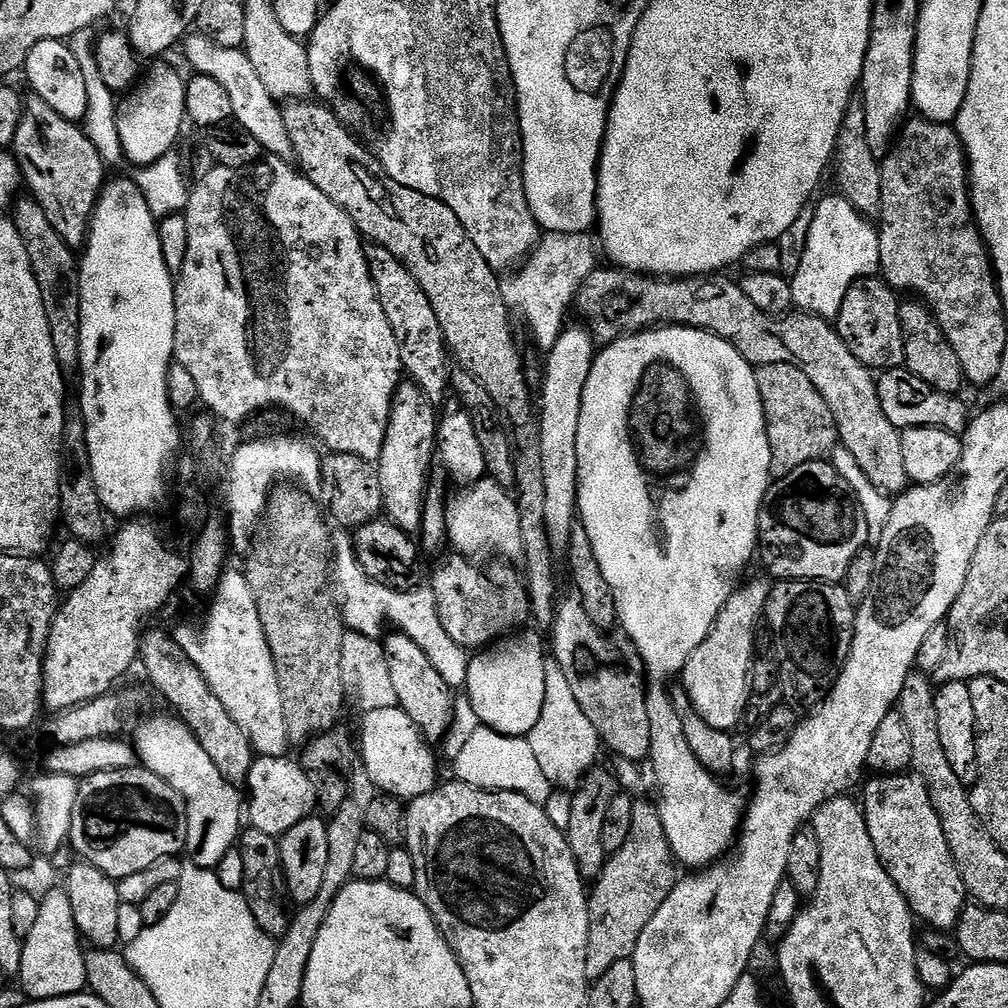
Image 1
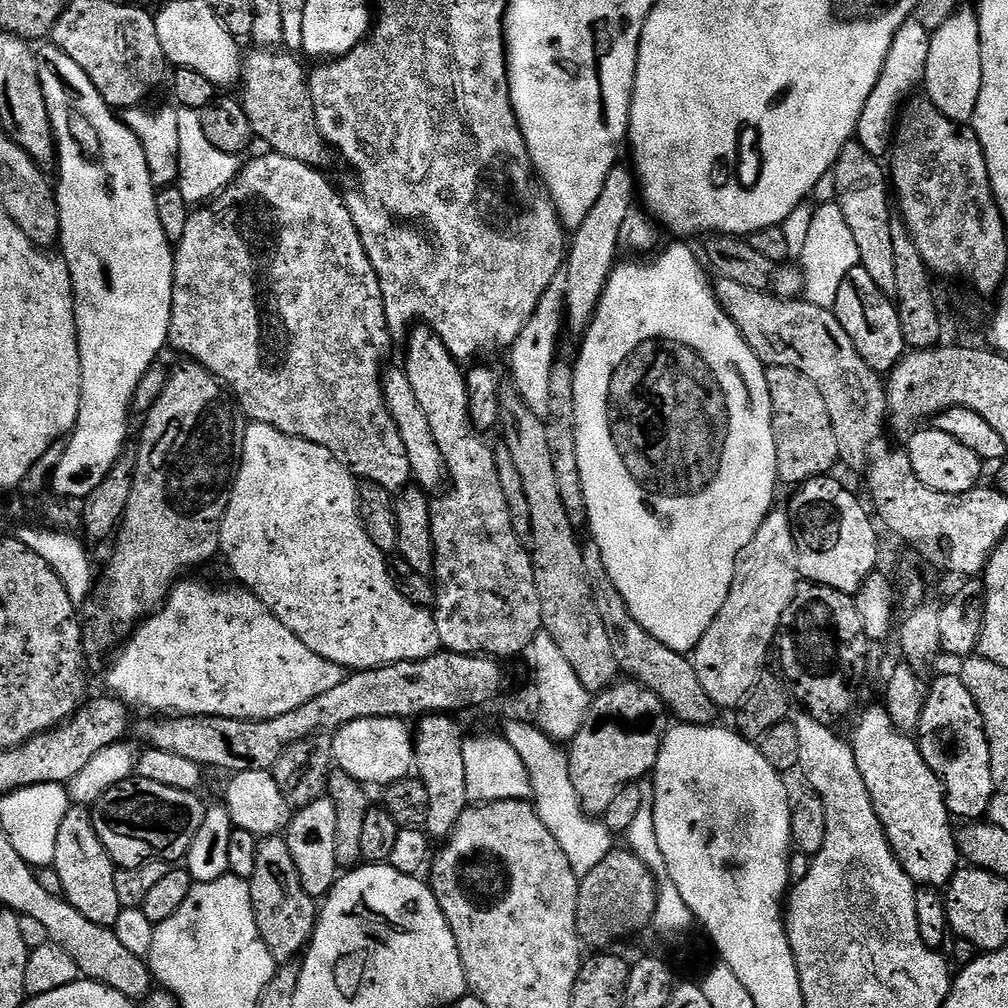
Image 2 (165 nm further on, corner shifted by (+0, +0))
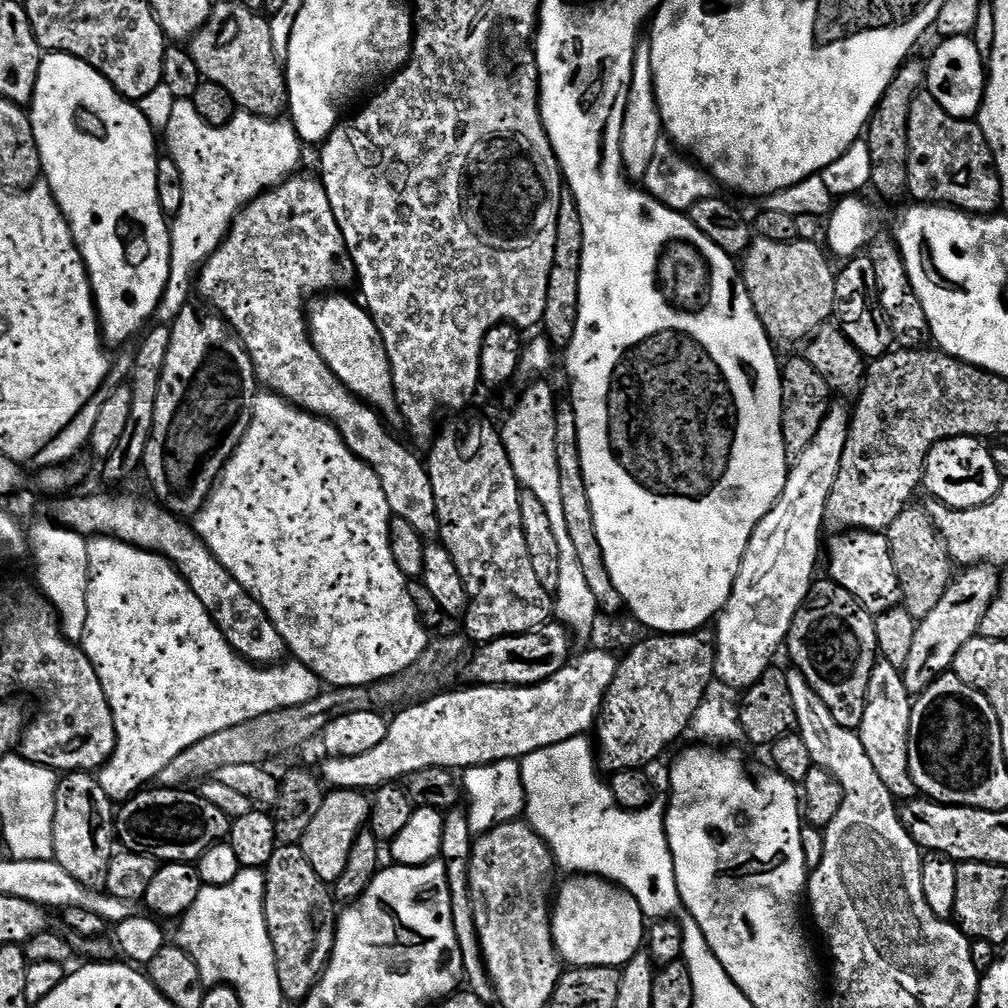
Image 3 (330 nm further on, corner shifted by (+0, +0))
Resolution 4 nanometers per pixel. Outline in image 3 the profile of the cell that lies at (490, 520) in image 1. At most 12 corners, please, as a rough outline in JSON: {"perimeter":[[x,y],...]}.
{"perimeter":[[311,301],[326,366],[389,425],[401,423],[390,358],[363,303]]}

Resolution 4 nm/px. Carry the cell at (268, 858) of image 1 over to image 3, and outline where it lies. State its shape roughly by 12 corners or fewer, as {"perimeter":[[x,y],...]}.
{"perimeter":[[299,844],[262,871],[285,1001],[303,1002],[332,953],[338,904]]}

